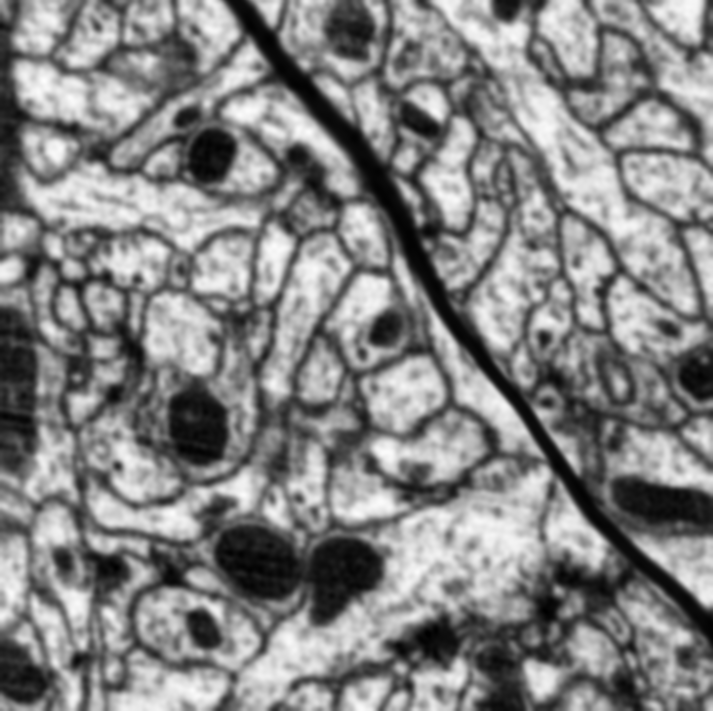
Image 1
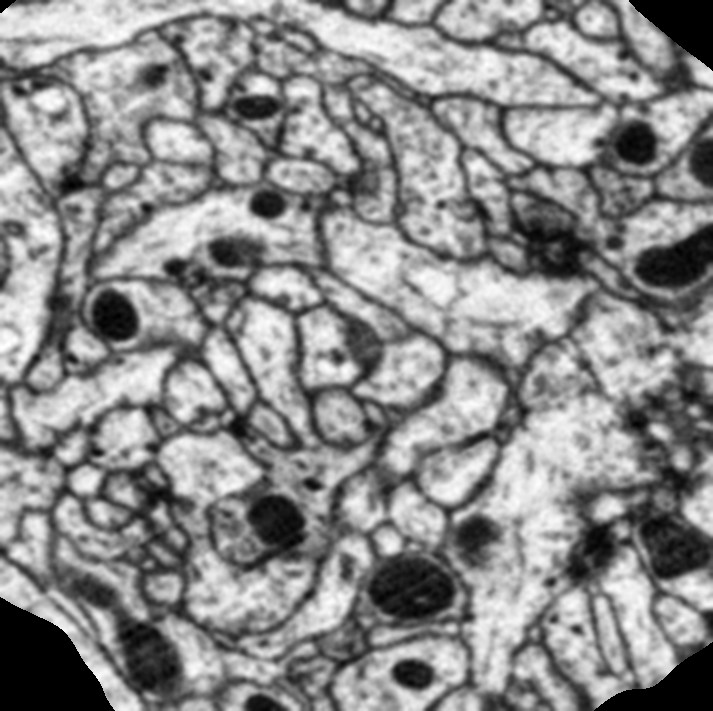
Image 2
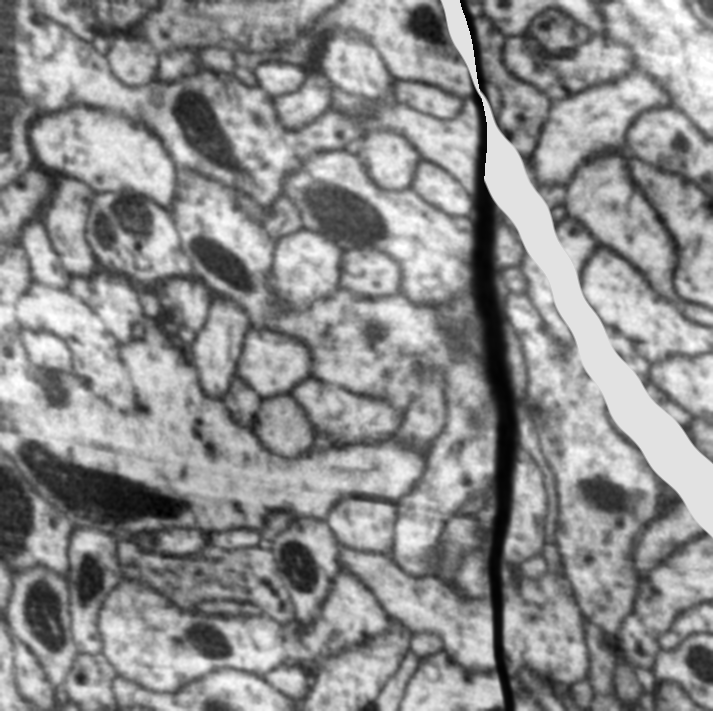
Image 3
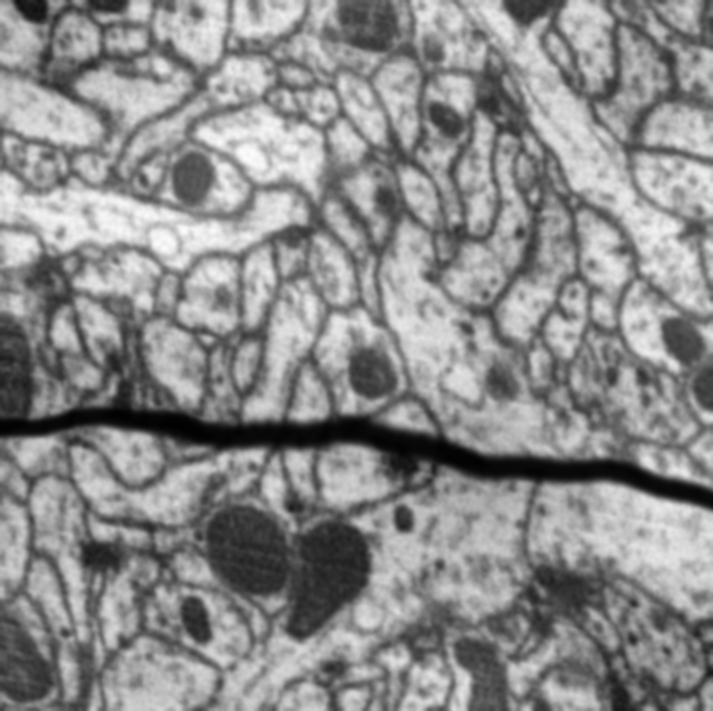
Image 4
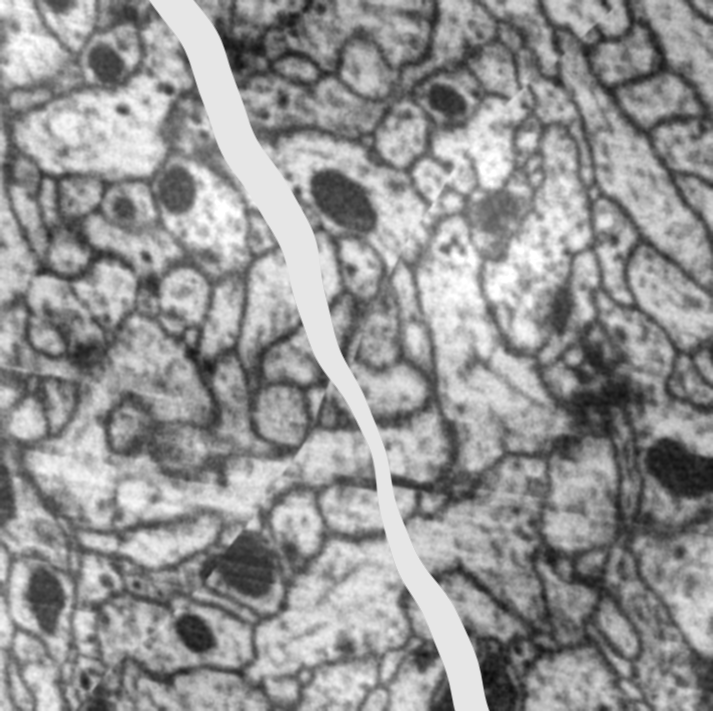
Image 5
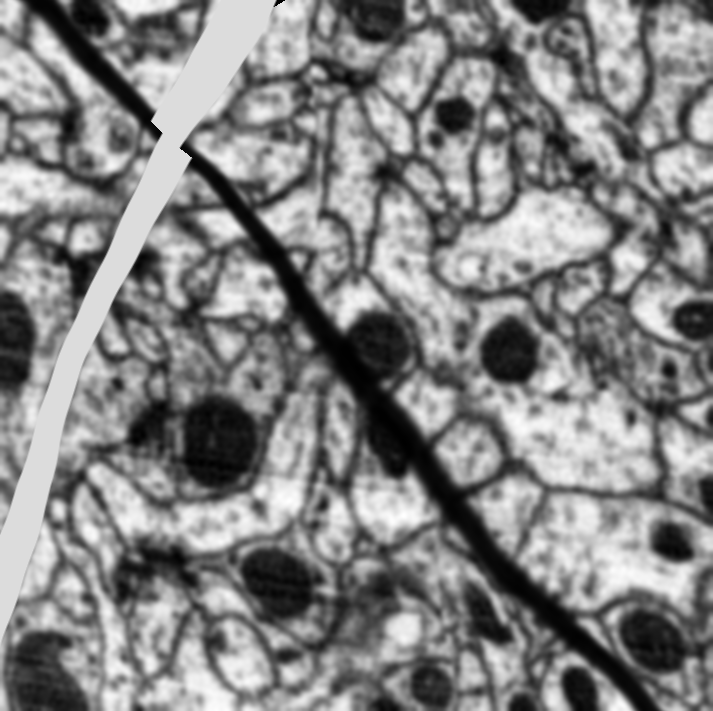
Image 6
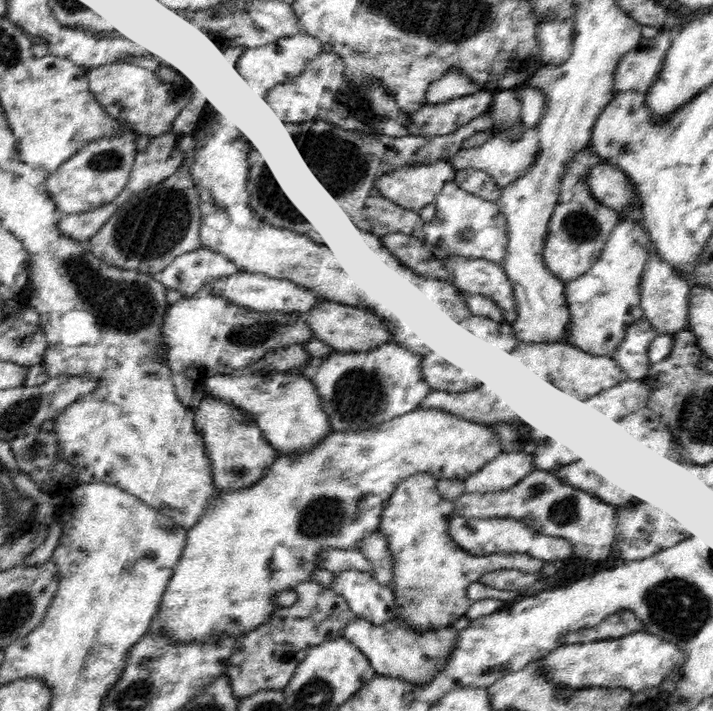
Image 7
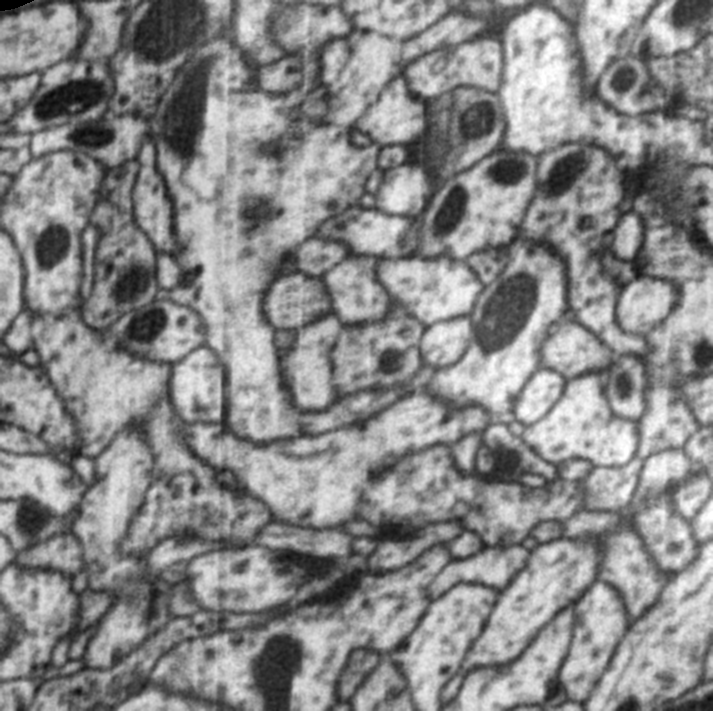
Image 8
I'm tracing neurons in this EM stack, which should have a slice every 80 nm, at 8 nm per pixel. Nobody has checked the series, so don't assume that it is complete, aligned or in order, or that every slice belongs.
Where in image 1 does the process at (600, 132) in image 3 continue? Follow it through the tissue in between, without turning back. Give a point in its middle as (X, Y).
(648, 125)

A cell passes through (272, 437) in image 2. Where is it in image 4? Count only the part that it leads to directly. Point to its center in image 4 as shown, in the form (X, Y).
(247, 360)

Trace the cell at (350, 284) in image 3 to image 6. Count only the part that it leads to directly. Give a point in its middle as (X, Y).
(326, 255)

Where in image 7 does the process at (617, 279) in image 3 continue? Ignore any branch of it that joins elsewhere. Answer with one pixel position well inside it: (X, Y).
(328, 675)

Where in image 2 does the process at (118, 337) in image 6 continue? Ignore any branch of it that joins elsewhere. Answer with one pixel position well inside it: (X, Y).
(103, 512)

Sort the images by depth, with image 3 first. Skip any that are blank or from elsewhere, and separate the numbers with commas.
3, 8, 5, 2, 1, 4, 7, 6

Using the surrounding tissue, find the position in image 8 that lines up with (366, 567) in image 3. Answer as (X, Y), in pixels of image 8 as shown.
(154, 395)

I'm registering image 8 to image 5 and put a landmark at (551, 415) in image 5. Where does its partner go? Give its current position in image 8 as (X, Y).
(312, 541)

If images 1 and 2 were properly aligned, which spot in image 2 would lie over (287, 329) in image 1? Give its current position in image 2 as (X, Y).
(282, 397)

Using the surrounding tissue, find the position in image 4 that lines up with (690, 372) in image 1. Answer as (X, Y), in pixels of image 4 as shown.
(698, 385)

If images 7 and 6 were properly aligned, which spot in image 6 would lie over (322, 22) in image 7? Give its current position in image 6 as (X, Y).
(69, 472)

